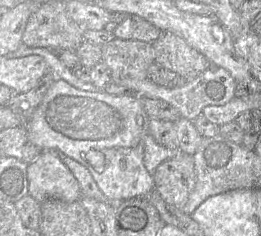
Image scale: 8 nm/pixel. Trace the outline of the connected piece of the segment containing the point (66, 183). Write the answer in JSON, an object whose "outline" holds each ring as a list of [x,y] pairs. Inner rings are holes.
{"outline":[[[42,151],[27,167],[28,190],[38,202],[59,199],[80,200],[80,185],[56,151]]]}

